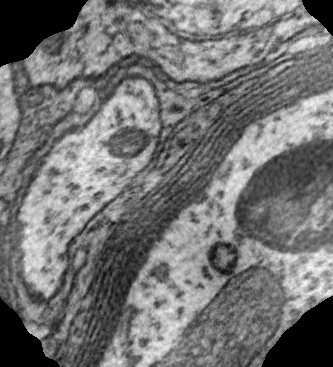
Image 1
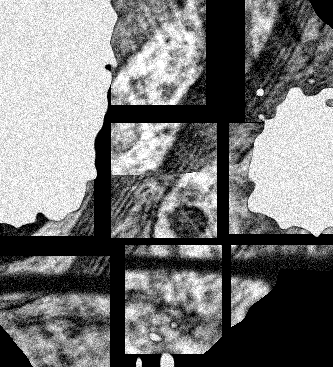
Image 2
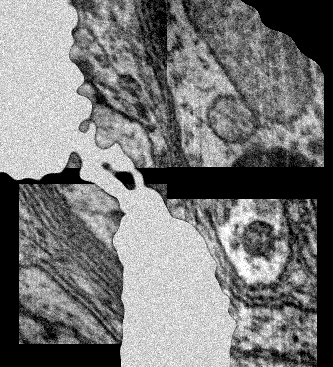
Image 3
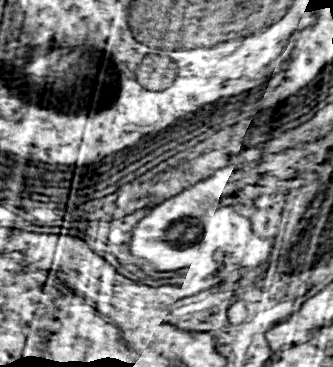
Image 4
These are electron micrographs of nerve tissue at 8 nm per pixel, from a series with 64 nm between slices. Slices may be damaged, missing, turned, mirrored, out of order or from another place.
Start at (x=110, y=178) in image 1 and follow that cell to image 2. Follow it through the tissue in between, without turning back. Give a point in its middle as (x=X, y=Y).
(x=233, y=185)

